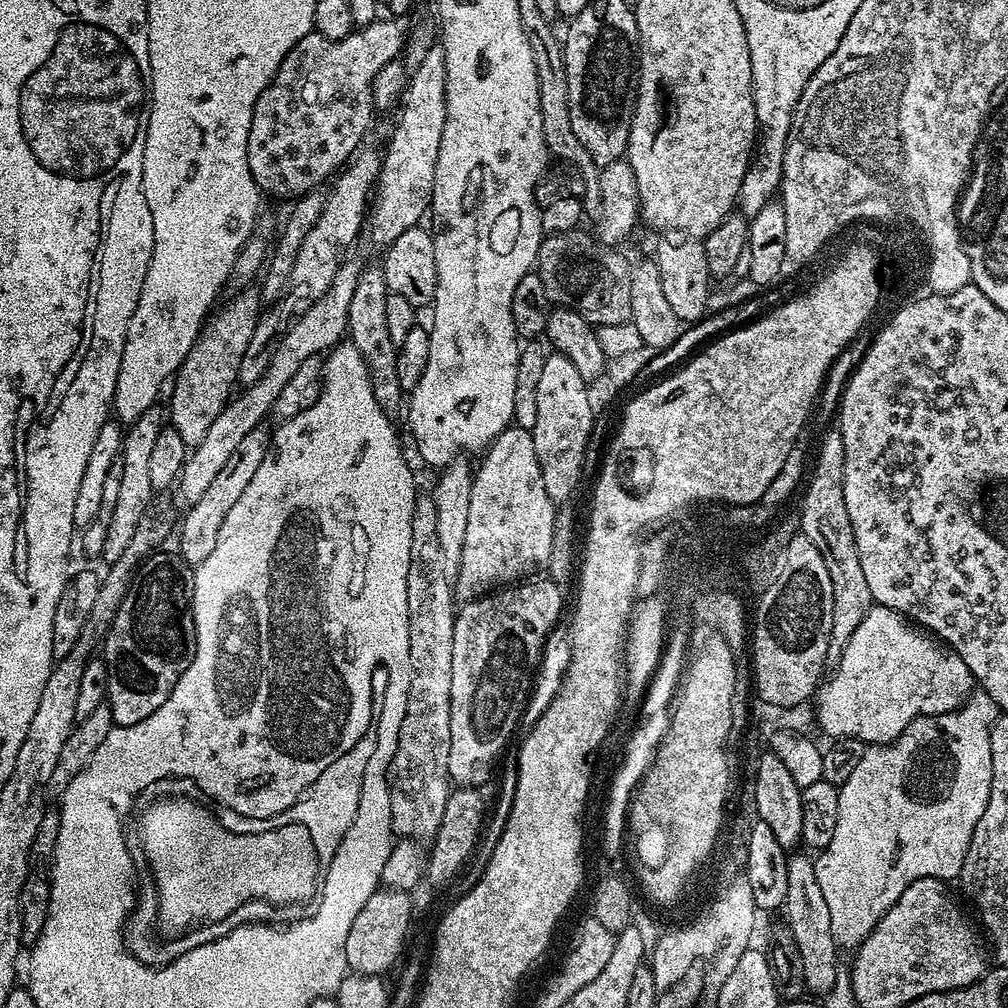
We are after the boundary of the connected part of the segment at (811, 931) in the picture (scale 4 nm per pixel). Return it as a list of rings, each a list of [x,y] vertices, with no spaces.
[[[789,855],[786,870],[786,902],[782,915],[786,919],[786,927],[794,934],[794,942],[798,942],[798,951],[802,954],[802,974],[804,986],[809,993],[827,994],[832,991],[838,975],[836,969],[836,952],[838,945],[830,930],[830,909],[826,906],[826,897],[822,894],[822,886],[818,886],[818,874],[815,863],[804,856]]]

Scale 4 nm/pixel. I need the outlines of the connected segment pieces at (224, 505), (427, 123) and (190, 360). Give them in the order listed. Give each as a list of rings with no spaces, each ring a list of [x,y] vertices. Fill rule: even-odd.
[[[263,427],[255,428],[246,438],[242,438],[242,443],[234,454],[230,454],[226,466],[222,466],[221,472],[214,477],[214,482],[210,482],[210,487],[193,508],[187,509],[183,513],[184,521],[180,524],[180,548],[178,555],[190,566],[195,566],[206,562],[206,557],[214,550],[214,542],[218,542],[218,530],[222,530],[222,522],[226,522],[226,514],[242,498],[242,494],[248,492],[250,478],[258,474],[258,470],[264,466],[264,458],[270,451],[269,433],[264,433]]]
[[[434,46],[426,54],[426,58],[422,58],[422,62],[411,69],[399,112],[396,129],[388,140],[388,152],[386,148],[382,158],[378,191],[375,193],[374,203],[366,220],[366,232],[372,235],[374,243],[381,246],[392,244],[394,238],[398,238],[398,234],[406,234],[406,230],[417,227],[423,221],[420,219],[423,218],[424,212],[426,216],[432,202],[434,166],[438,166],[438,146],[442,142],[442,126],[446,126],[448,117],[446,114],[446,58],[443,47]]]
[[[259,291],[240,292],[222,304],[203,325],[199,338],[192,345],[184,363],[180,365],[180,371],[176,373],[171,385],[170,426],[178,430],[182,442],[189,446],[198,445],[202,438],[206,438],[206,430],[214,426],[214,418],[222,414],[222,410],[232,399],[232,387],[237,387],[238,384],[238,366],[242,366],[242,354],[246,354],[246,346],[250,345],[256,322],[262,313],[262,296]]]

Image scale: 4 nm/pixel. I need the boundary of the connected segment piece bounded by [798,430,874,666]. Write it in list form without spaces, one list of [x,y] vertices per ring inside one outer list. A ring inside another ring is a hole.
[[[832,430],[824,436],[820,444],[820,453],[816,456],[816,465],[811,465],[810,475],[803,489],[804,501],[800,504],[798,514],[799,531],[814,546],[818,546],[818,554],[826,562],[826,570],[830,570],[830,586],[834,590],[834,614],[830,626],[830,646],[827,663],[834,666],[842,658],[846,650],[846,642],[850,642],[850,634],[858,628],[858,622],[866,618],[866,614],[874,606],[870,586],[862,575],[862,564],[858,562],[858,550],[854,546],[854,534],[850,526],[850,516],[846,514],[846,500],[842,494],[842,478],[844,477],[844,443],[839,430]]]

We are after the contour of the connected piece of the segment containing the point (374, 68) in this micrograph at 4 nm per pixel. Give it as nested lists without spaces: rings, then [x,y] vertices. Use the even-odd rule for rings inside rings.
[[[377,18],[372,24],[363,25],[359,30],[351,32],[346,38],[338,38],[331,40],[326,38],[321,32],[315,30],[306,34],[306,38],[302,38],[290,50],[290,54],[286,54],[286,58],[282,58],[282,62],[278,66],[278,70],[274,74],[274,78],[266,86],[266,90],[262,90],[262,94],[256,100],[254,106],[254,114],[250,122],[250,138],[248,139],[248,161],[250,162],[250,174],[254,178],[256,185],[260,187],[261,193],[272,196],[292,196],[291,198],[299,198],[315,192],[321,186],[320,183],[324,179],[335,177],[351,161],[352,153],[365,143],[368,127],[372,124],[372,112],[374,113],[374,105],[372,103],[372,83],[374,78],[378,78],[378,70],[382,70],[382,66],[386,66],[386,62],[397,59],[405,51],[406,41],[410,31],[410,24],[404,18]]]

